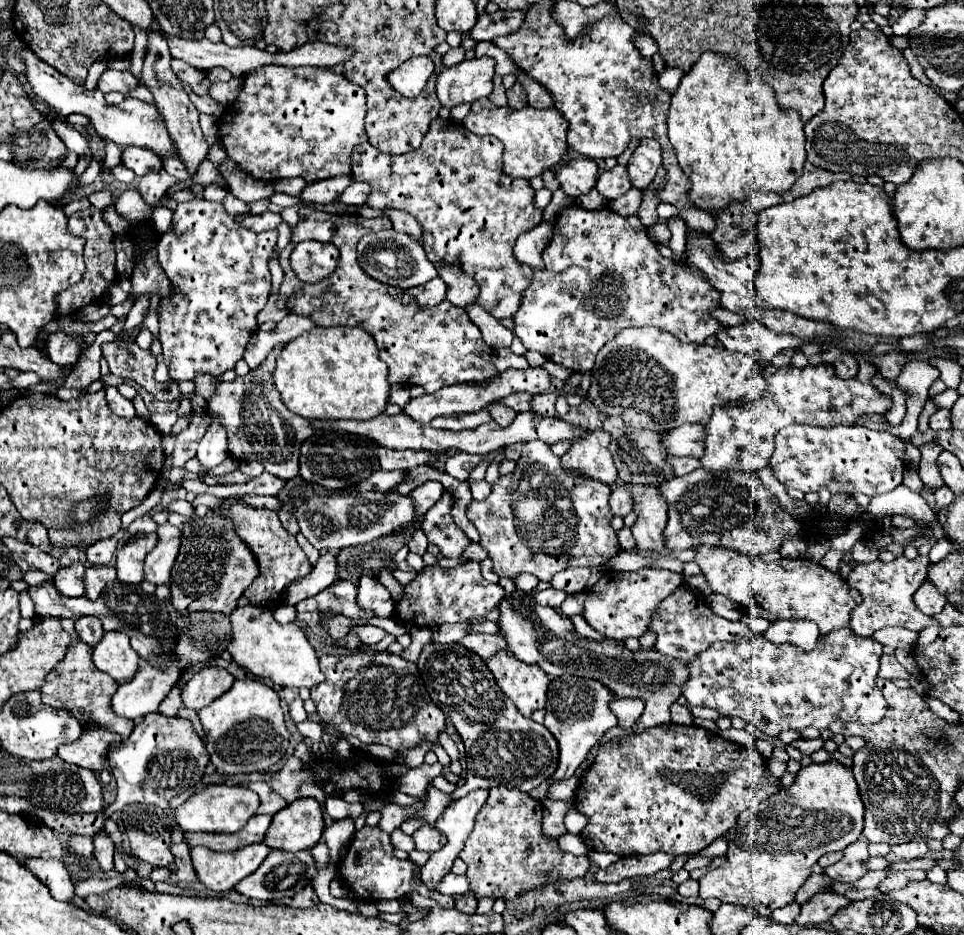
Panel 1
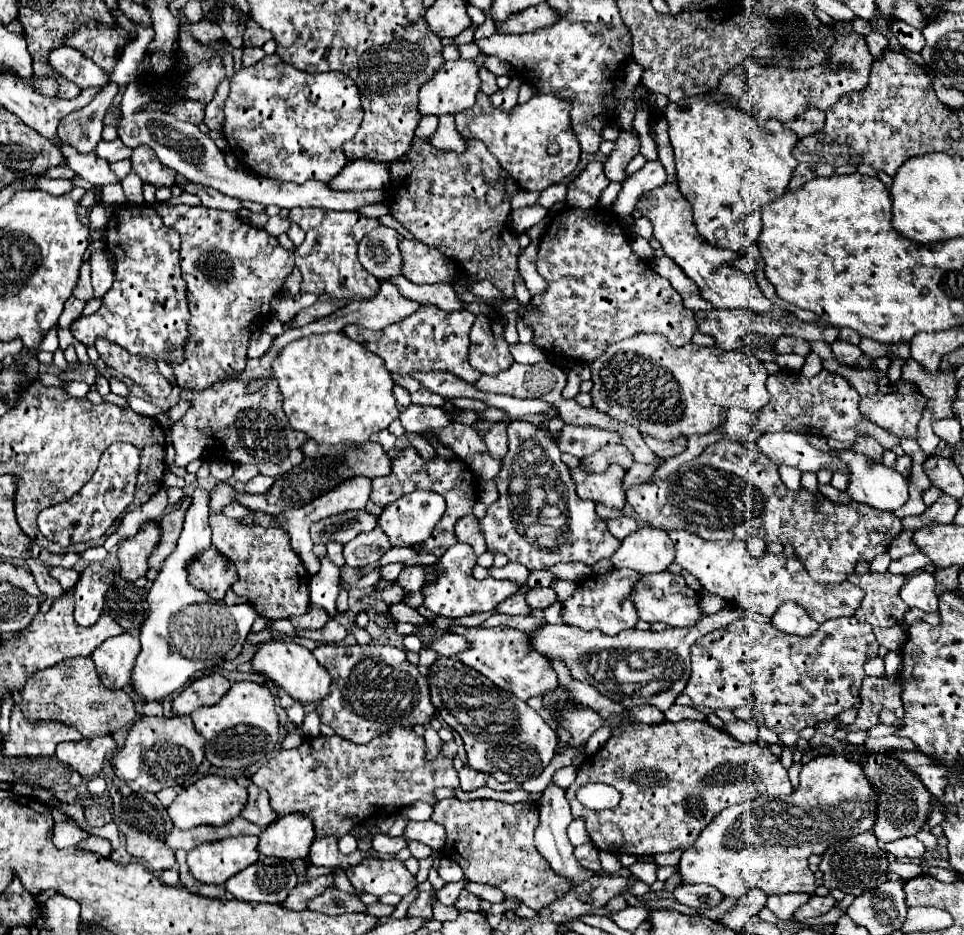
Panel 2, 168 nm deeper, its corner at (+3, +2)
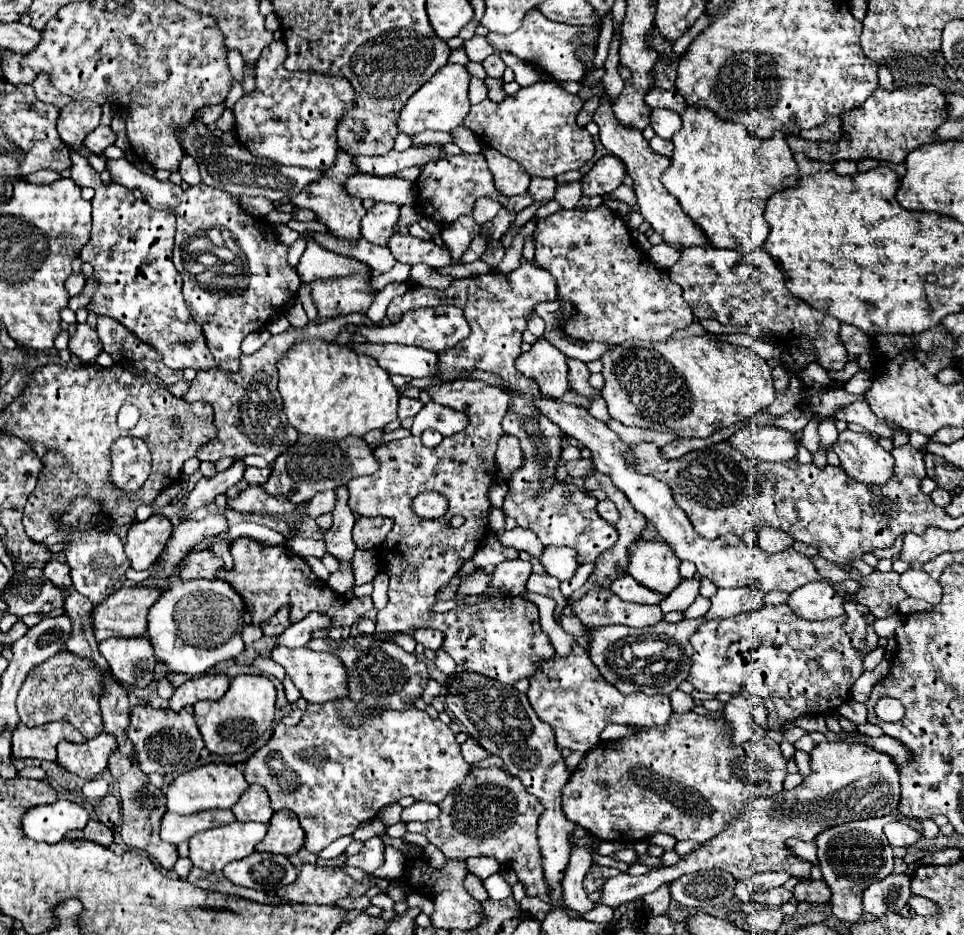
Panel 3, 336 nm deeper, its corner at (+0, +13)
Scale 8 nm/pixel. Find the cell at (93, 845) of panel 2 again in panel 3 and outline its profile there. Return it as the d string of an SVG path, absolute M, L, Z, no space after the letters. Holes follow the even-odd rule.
M91 818L85 828L75 830L75 832L67 832L67 838L69 840L91 840L91 842L97 842L97 844L109 848L113 842L113 830L107 828L103 822Z

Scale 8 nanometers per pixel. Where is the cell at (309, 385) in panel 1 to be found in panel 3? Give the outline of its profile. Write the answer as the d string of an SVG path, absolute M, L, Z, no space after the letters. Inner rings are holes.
M309 340L295 344L279 362L277 362L277 388L283 398L283 412L289 424L299 434L319 436L339 440L345 436L363 438L371 430L383 430L389 422L397 420L397 400L399 390L391 384L389 374L375 364L371 356L361 356L347 346L339 346L335 342Z

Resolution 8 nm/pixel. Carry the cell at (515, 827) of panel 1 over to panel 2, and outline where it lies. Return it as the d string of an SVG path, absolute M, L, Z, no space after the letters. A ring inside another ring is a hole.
M448 797L434 805L432 821L446 829L442 853L450 855L462 867L468 881L496 887L506 899L518 899L534 911L570 891L570 879L556 875L534 847L532 837L538 825L536 803L502 803L496 799L460 801L458 797Z

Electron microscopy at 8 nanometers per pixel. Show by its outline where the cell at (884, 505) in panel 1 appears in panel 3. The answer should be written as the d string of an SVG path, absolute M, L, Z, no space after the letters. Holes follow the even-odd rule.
M839 432L835 454L845 472L859 482L885 484L893 476L893 456L883 450L871 434Z

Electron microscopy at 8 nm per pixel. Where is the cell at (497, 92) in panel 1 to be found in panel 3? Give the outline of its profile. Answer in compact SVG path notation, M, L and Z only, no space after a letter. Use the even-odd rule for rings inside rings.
M495 50L491 56L487 56L485 60L483 60L483 68L485 68L485 72L487 72L487 76L493 76L493 78L503 78L503 72L505 72L505 62L501 60L501 56L499 56L499 52Z

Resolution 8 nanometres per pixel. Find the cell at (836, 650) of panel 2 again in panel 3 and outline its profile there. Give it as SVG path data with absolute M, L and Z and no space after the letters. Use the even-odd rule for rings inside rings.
M847 600L845 614L829 620L803 620L791 612L787 604L779 606L763 606L753 612L741 612L739 616L731 616L725 620L707 620L697 632L689 638L693 646L691 670L687 680L695 686L695 690L719 694L755 694L763 698L763 706L767 708L767 726L769 730L779 730L785 720L793 722L803 714L823 714L827 710L837 710L851 692L853 682L863 672L863 658L877 648L879 636L873 630L875 616L871 616L869 608Z

